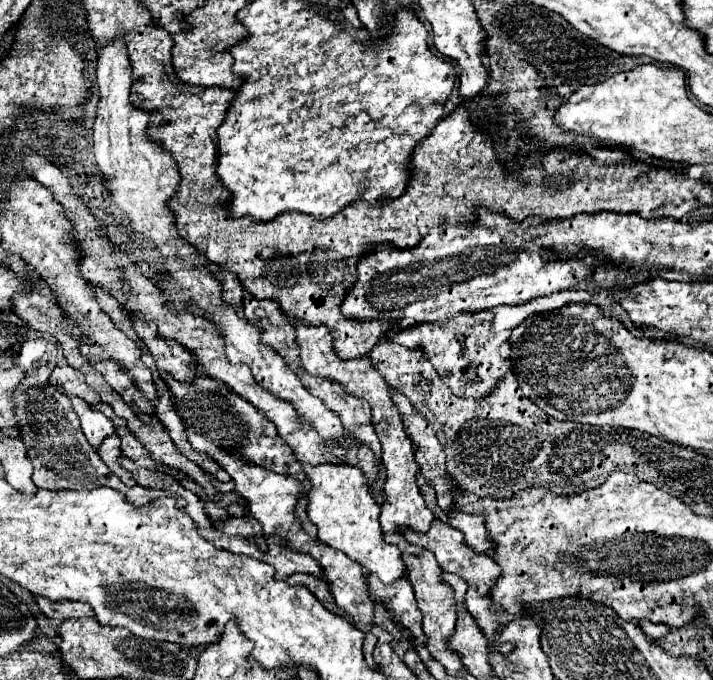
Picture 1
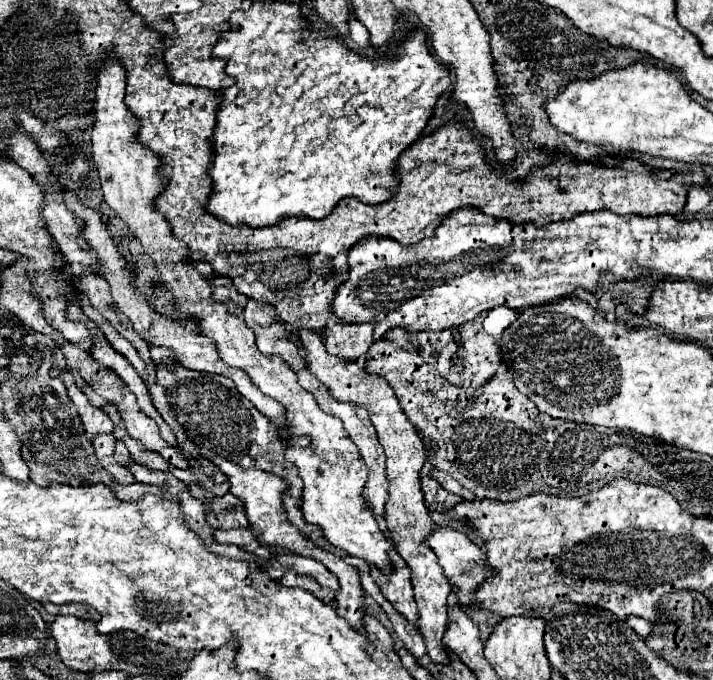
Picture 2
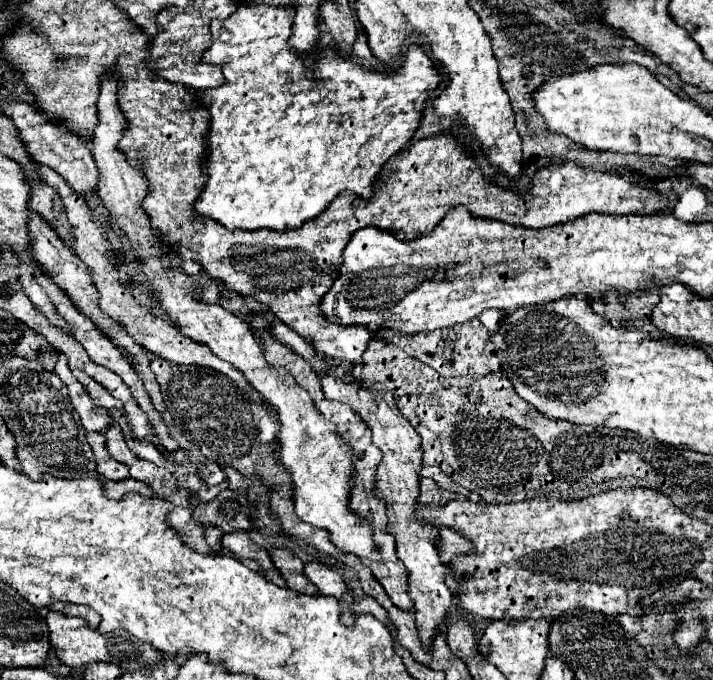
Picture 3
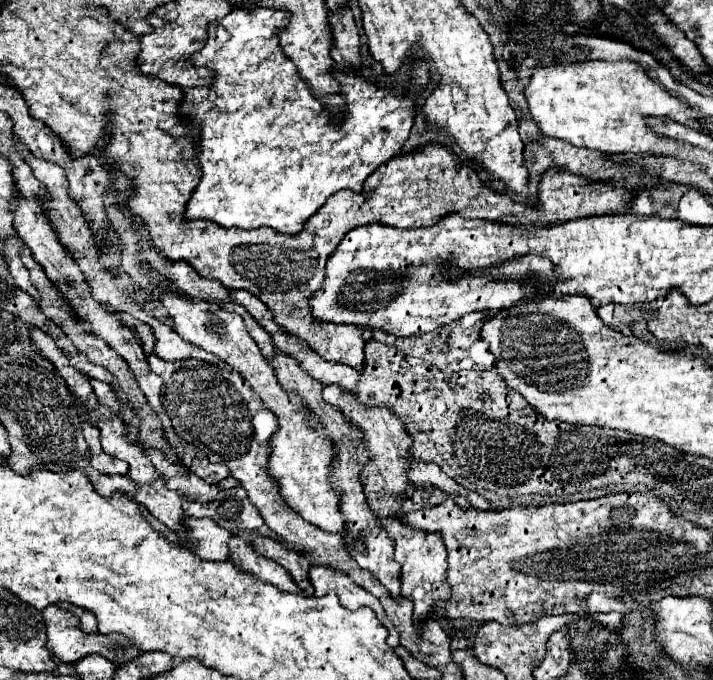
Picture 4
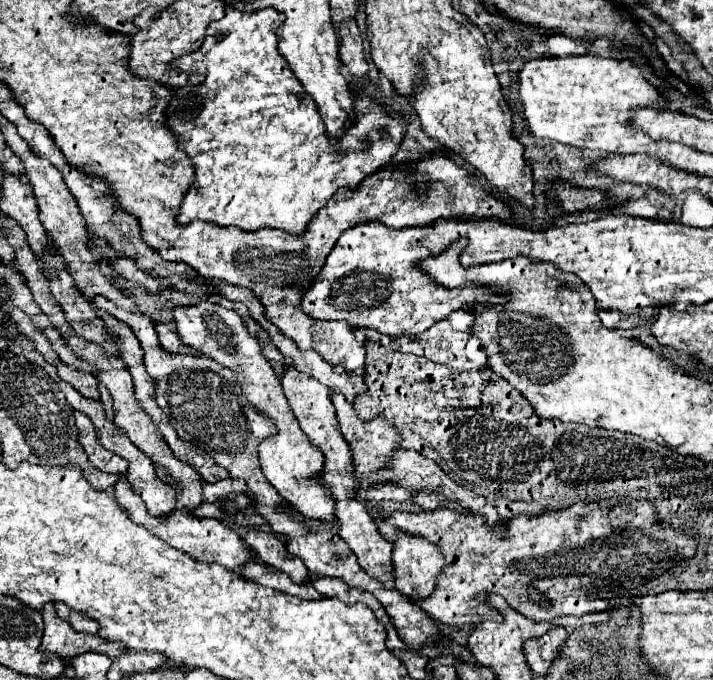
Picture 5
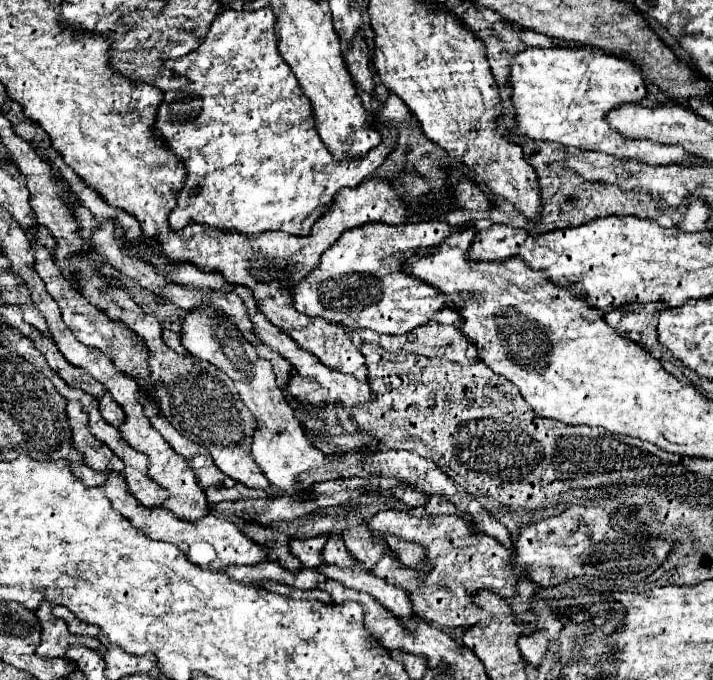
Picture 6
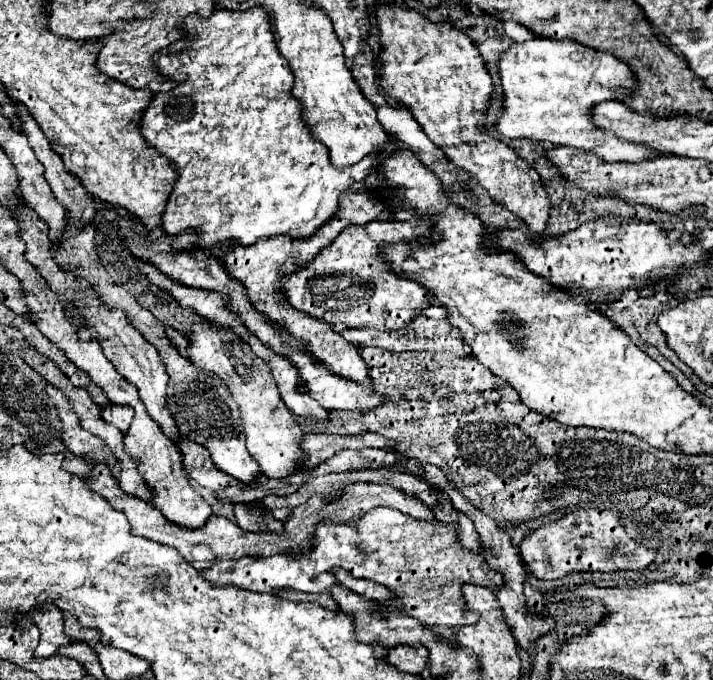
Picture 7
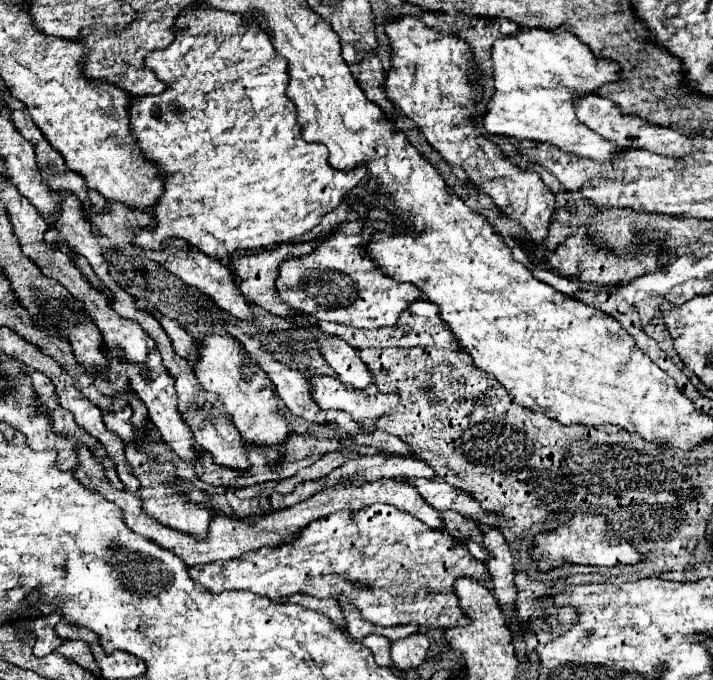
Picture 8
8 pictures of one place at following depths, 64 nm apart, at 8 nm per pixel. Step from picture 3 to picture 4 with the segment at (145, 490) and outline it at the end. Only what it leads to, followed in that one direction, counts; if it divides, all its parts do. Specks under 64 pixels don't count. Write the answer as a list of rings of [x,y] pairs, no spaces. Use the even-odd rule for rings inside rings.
[[[96,474],[92,483],[102,496],[110,496],[112,492],[134,494],[134,482],[128,476],[104,476],[104,474]]]

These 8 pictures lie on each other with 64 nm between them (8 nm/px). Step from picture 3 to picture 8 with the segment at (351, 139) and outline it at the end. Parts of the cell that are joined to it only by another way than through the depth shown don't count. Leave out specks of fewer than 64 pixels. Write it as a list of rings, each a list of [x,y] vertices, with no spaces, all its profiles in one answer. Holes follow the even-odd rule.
[[[188,8],[188,12],[178,18],[176,22],[176,34],[174,42],[162,50],[146,56],[146,66],[162,80],[168,84],[168,88],[158,94],[158,96],[136,96],[130,100],[128,106],[128,116],[130,116],[130,128],[136,132],[136,142],[140,146],[140,152],[144,154],[146,160],[150,160],[160,174],[164,176],[164,192],[154,204],[154,218],[156,226],[140,228],[134,236],[134,244],[142,248],[160,248],[164,242],[170,238],[182,238],[188,242],[190,248],[196,248],[204,252],[206,256],[216,256],[218,260],[228,260],[234,252],[238,250],[258,250],[266,246],[274,246],[280,242],[294,242],[298,240],[304,232],[310,232],[318,222],[320,216],[334,210],[340,200],[364,178],[366,168],[356,168],[354,172],[346,174],[342,170],[336,170],[328,164],[328,154],[326,148],[320,144],[308,144],[300,136],[300,124],[296,122],[296,108],[286,96],[286,86],[288,86],[288,72],[286,72],[286,60],[280,58],[274,52],[274,46],[270,44],[270,38],[256,26],[256,22],[242,22],[240,16],[222,12],[222,10],[208,10],[208,8]]]

